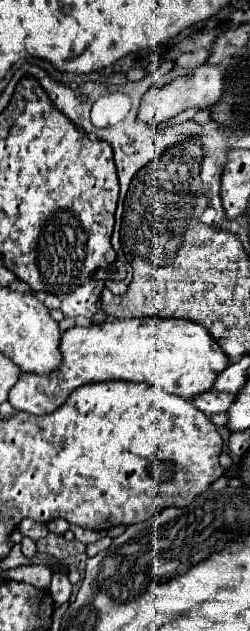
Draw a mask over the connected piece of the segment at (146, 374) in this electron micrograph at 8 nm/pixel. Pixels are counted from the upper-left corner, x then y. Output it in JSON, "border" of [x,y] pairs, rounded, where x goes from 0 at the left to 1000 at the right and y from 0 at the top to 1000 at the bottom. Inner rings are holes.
{"border":[[[536,504],[352,520],[296,517],[248,526],[248,577],[208,593],[288,593],[288,618],[368,605],[512,602],[592,605],[656,621],[768,634],[848,612],[896,580],[912,580],[904,561],[808,517],[704,504]]]}

